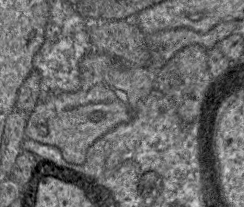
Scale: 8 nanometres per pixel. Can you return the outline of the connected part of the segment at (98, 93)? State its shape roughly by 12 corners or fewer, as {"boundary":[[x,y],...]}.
{"boundary":[[95,50],[80,89],[44,96],[25,138],[82,165],[134,117],[155,73]]}

